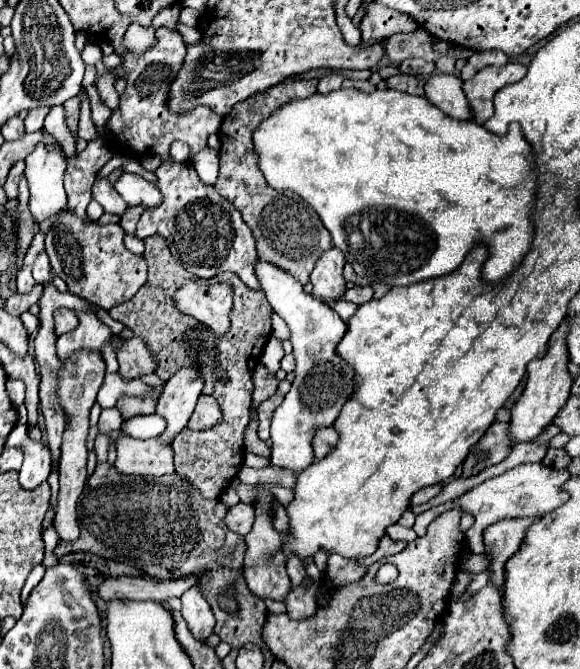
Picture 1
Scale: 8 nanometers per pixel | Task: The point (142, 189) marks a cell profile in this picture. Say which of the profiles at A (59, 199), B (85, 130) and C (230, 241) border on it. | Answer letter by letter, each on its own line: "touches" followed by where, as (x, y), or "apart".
A: apart
B: apart
C: touches (159, 194)

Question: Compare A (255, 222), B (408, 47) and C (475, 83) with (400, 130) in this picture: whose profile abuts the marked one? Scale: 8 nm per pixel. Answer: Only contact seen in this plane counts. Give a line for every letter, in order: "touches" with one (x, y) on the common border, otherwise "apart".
A: touches (255, 153)
B: apart
C: touches (476, 123)

